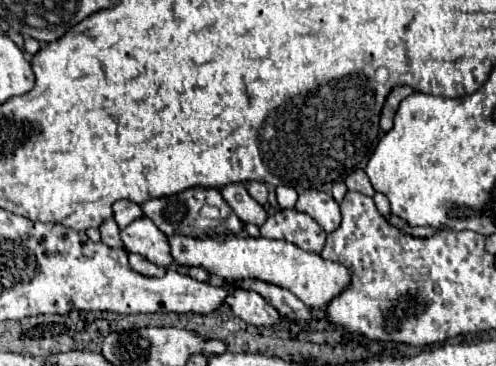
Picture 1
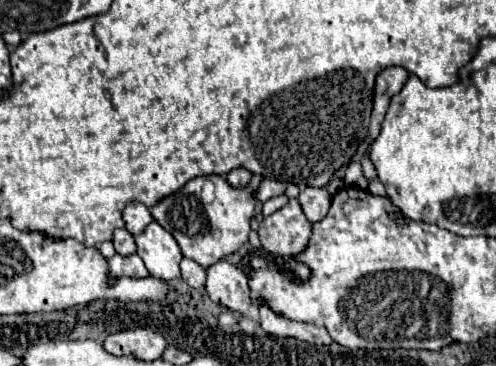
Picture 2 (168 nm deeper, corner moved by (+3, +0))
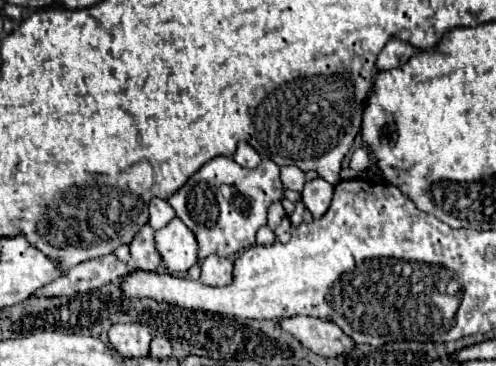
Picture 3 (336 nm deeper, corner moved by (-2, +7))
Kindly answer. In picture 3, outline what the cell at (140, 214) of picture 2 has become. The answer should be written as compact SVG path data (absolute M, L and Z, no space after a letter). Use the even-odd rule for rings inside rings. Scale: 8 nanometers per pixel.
M152 197L152 199L150 199L148 211L150 211L148 225L150 225L152 229L162 229L162 227L174 217L174 209L172 209L164 199L158 199L158 197Z

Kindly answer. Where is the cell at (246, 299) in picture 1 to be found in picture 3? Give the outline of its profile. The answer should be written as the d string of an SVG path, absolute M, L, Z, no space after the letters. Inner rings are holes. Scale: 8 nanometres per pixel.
M206 257L202 263L200 281L210 287L226 287L234 279L234 263L228 257Z

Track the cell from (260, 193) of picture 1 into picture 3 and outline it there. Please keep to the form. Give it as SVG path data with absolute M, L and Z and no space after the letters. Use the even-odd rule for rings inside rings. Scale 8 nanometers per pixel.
M294 165L290 167L282 167L280 169L280 179L282 179L282 185L286 189L292 189L292 191L298 191L304 187L304 173L300 169L296 169Z

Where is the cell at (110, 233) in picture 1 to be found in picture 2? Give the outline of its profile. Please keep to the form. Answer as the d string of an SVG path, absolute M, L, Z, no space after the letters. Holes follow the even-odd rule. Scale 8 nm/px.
M125 228L115 230L115 234L113 234L113 244L115 244L117 254L121 254L121 256L131 256L131 254L135 254L135 238L133 238L133 234L127 232Z

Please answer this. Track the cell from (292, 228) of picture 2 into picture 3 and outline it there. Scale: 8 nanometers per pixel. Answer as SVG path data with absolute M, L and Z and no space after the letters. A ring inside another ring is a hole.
M284 215L284 217L282 217L282 221L280 221L280 225L274 229L276 241L286 243L286 241L290 239L290 229L292 229L292 225L290 225L290 217L288 217L288 215Z

